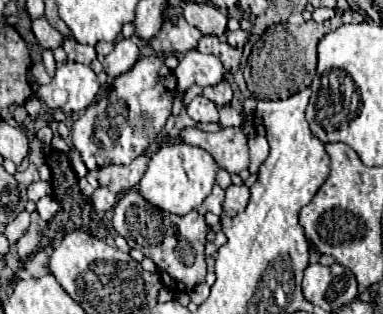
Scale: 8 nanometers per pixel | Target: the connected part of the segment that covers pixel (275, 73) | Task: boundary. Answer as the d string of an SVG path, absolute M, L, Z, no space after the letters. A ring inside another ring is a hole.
M335 16L321 24L309 20L301 26L277 24L265 30L265 34L252 48L249 56L250 75L244 75L248 90L257 100L278 100L289 98L295 92L311 84L317 66L317 42L325 32L335 30L343 24L343 16Z

